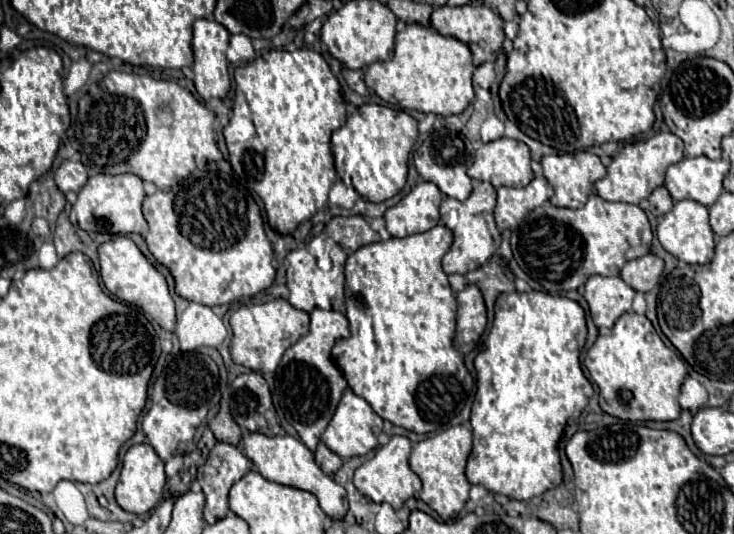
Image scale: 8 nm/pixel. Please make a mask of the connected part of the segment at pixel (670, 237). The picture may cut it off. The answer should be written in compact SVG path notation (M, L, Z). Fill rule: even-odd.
M677 201L675 207L659 219L657 237L659 237L661 245L671 255L675 255L679 261L703 265L703 263L709 263L713 259L715 237L713 237L713 231L709 227L707 207L701 205L701 203L697 203L697 201Z

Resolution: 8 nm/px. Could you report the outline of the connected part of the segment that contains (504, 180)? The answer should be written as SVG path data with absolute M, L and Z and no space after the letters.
M501 137L477 149L467 175L499 187L525 187L533 179L529 147L523 141Z

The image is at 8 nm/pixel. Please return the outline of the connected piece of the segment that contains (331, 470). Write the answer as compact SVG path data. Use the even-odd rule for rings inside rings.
M319 443L317 445L317 451L315 451L315 461L317 465L323 469L323 473L327 475L335 475L335 471L341 467L341 457L337 453L333 453L325 443Z

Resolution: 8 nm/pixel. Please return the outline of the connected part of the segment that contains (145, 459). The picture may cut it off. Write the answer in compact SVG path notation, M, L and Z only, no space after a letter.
M147 443L131 445L123 457L121 477L115 487L117 503L129 513L147 513L159 505L159 501L163 499L163 489L165 489L165 471L163 461L157 457L155 449Z

